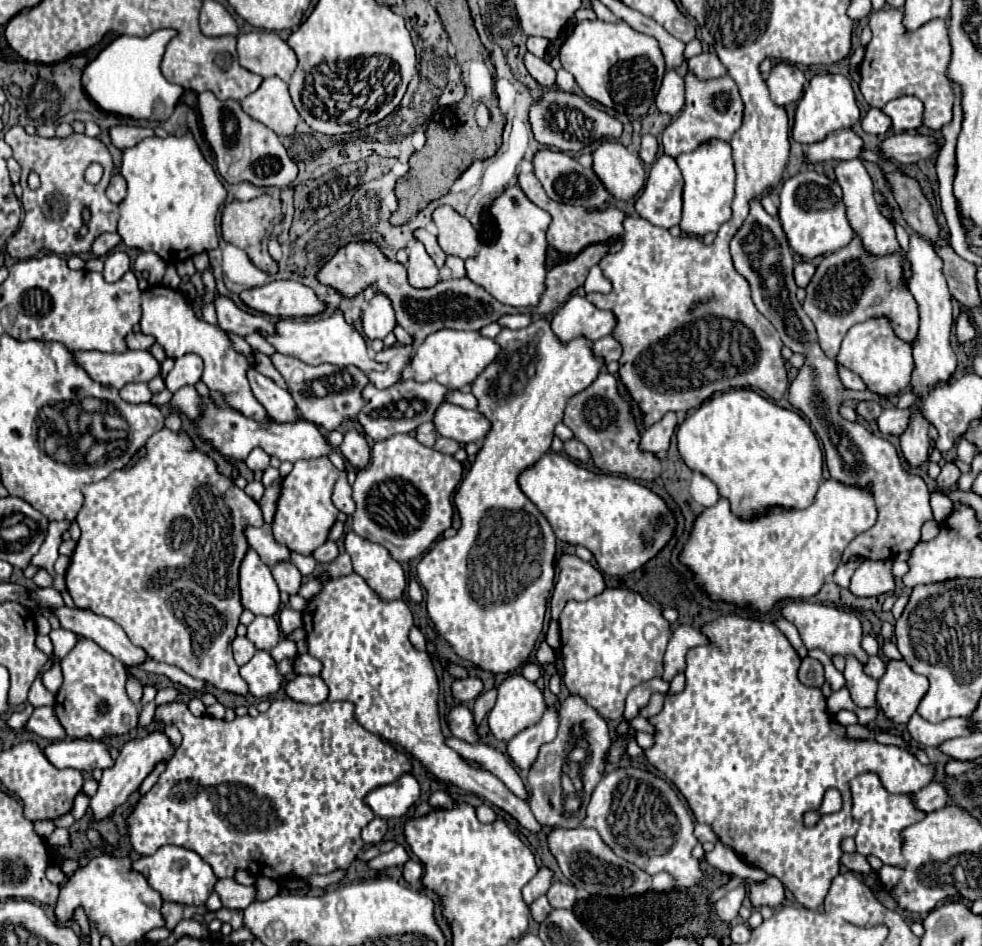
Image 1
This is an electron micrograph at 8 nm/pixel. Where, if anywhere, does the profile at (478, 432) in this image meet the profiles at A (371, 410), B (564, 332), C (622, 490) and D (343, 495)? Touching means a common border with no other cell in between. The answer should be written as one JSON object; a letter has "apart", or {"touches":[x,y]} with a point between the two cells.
{"A":{"touches":[434,409]},"B":"apart","C":"apart","D":"apart"}

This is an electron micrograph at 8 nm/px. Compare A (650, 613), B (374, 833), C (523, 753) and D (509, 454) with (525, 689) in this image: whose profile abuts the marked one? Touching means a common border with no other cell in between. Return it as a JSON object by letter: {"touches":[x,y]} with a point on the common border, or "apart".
{"A":"apart","B":"apart","C":{"touches":[529,726]},"D":{"touches":[511,673]}}

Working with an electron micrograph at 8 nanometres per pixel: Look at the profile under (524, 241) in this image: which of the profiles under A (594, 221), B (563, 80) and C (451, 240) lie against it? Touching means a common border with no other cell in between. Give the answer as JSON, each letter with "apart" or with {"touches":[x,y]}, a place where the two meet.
{"A":{"touches":[541,208]},"B":"apart","C":{"touches":[476,253]}}

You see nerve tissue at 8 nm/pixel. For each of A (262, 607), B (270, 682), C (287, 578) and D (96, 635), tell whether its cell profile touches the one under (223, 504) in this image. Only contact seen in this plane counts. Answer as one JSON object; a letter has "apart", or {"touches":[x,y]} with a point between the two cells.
{"A":{"touches":[238,580]},"B":{"touches":[243,679]},"C":"apart","D":{"touches":[118,625]}}

